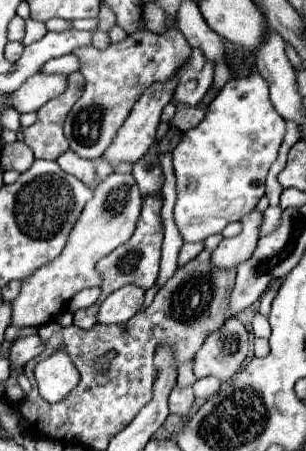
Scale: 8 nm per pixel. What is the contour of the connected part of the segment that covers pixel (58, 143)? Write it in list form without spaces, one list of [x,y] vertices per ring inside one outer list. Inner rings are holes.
[[[81,72],[69,74],[67,90],[61,96],[43,104],[37,110],[37,122],[29,128],[23,128],[23,138],[25,138],[23,142],[33,150],[35,158],[55,160],[69,148],[69,144],[63,136],[63,122],[65,122],[65,116],[69,114],[71,106],[81,96],[83,84],[85,84],[85,80],[81,76]]]

